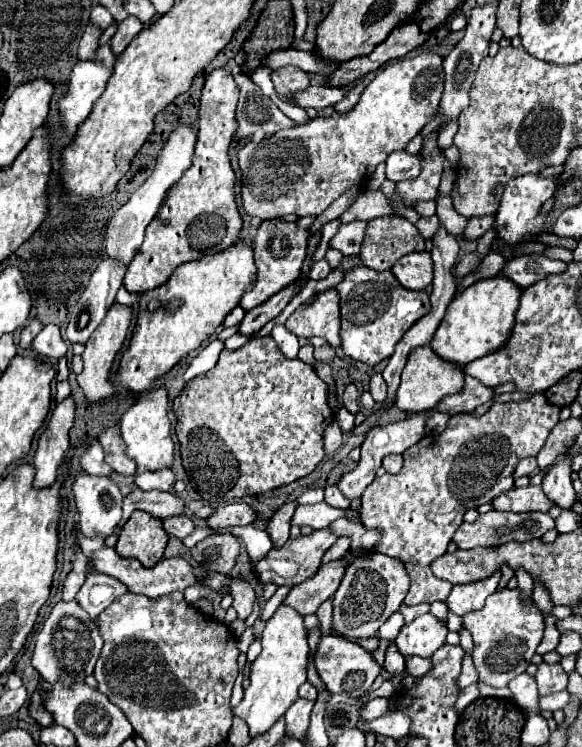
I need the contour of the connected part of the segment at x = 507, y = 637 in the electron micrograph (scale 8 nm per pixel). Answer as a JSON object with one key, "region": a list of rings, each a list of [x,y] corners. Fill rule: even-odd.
{"region":[[[518,588],[494,592],[488,596],[486,606],[480,612],[470,612],[462,618],[462,622],[474,638],[474,666],[478,676],[494,688],[504,688],[510,678],[526,672],[544,634],[544,616],[536,606],[522,604]]]}

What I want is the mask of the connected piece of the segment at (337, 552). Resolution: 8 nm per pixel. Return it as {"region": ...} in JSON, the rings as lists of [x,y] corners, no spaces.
{"region":[[[340,537],[324,554],[322,562],[337,560],[345,555],[351,548],[351,540],[348,537]]]}

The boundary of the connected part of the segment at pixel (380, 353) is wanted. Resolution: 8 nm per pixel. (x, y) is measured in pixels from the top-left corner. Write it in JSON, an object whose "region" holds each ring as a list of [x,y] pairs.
{"region":[[[354,266],[346,272],[344,280],[336,286],[340,296],[340,348],[342,352],[358,362],[376,366],[378,362],[392,356],[394,346],[404,332],[430,312],[430,300],[424,290],[412,292],[402,288],[392,272],[376,272],[364,266]]]}

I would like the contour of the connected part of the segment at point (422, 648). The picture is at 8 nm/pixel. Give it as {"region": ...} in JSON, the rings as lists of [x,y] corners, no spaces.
{"region":[[[430,614],[418,616],[414,622],[404,624],[394,644],[402,656],[422,656],[430,658],[444,642],[448,628]]]}

